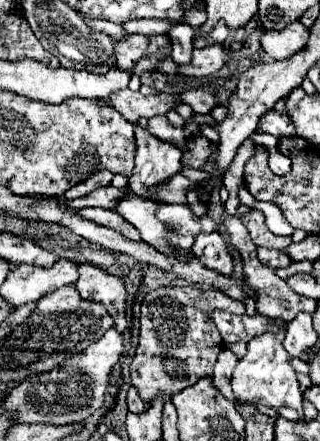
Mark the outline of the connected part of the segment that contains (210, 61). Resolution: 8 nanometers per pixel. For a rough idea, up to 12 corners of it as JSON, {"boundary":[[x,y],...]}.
{"boundary":[[221,46],[193,50],[189,66],[171,56],[157,70],[183,76],[211,76],[231,62]]}

